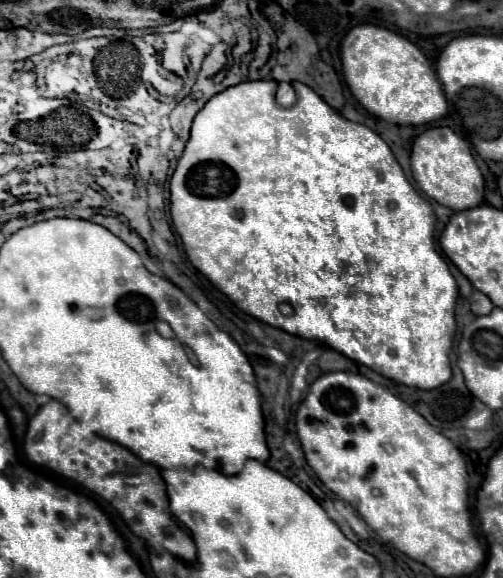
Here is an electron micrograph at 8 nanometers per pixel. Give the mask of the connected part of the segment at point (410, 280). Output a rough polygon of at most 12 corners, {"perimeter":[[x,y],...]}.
{"perimeter":[[231,86],[171,176],[191,264],[381,376],[451,378],[457,284],[391,148]]}

